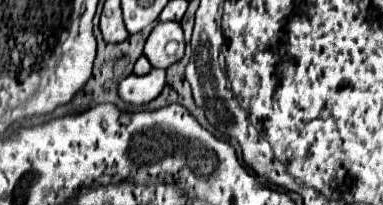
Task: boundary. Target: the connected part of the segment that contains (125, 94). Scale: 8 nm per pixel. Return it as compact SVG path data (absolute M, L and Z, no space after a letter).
M152 70L144 76L130 74L118 84L118 96L122 102L142 106L154 100L164 88L164 70Z

